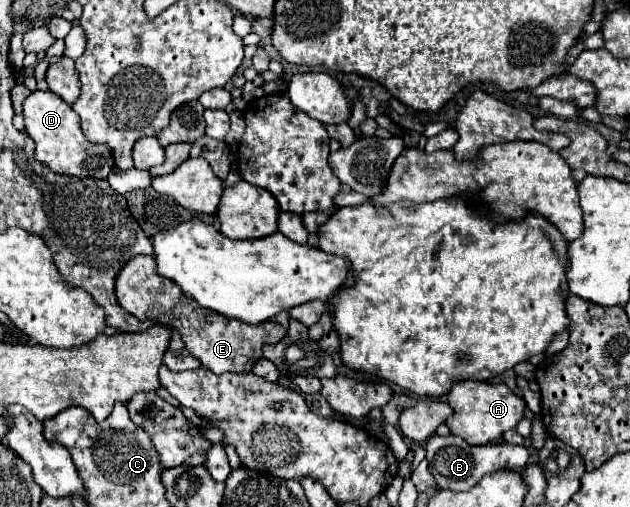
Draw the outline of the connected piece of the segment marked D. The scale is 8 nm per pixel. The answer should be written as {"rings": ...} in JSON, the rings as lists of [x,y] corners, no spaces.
{"rings":[[[34,91],[26,99],[24,131],[36,143],[34,159],[58,175],[80,177],[80,179],[84,177],[106,179],[112,173],[114,159],[110,157],[110,149],[106,149],[104,145],[90,145],[90,141],[86,141],[82,135],[78,113],[52,91]]]}

